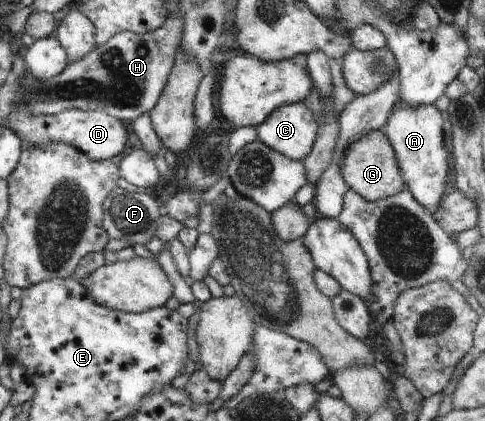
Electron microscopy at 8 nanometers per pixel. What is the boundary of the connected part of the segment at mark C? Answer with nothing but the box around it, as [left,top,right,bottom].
[254,102,317,160]

